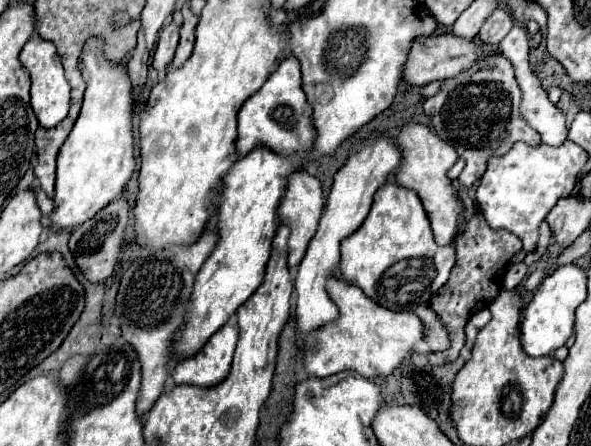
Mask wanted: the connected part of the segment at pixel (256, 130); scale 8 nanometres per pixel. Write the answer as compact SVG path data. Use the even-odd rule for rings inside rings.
M289 55L275 73L265 81L265 85L251 99L245 101L239 111L239 137L237 149L239 155L247 155L255 147L265 145L267 149L279 155L301 155L307 157L315 143L313 127L313 109L307 103L305 91L301 87L301 65L299 59Z

